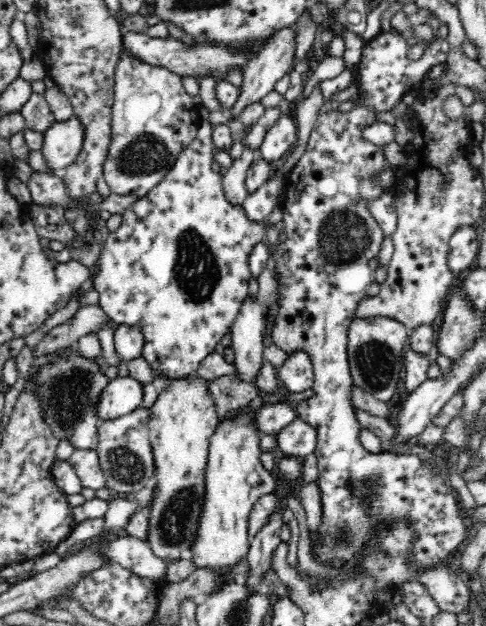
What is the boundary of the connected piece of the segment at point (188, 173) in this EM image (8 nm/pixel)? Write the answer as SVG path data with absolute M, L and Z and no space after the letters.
M203 121L198 131L197 137L193 142L189 143L177 157L174 165L169 172L153 188L145 198L137 199L122 213L122 222L115 232L104 232L103 246L100 256L90 268L90 278L92 278L91 286L99 293L98 305L103 309L105 315L115 322L118 326L127 324L128 326L139 326L144 335L144 345L142 355L145 360L154 368L158 383L170 379L182 379L192 376L199 368L201 361L214 352L215 346L219 344L234 324L235 317L241 308L241 304L248 296L249 280L252 274L249 266L249 257L257 243L265 238L267 224L251 220L241 204L231 204L225 199L225 190L223 189L223 178L219 172L213 171L211 164L214 161L212 141L212 126L208 121Z

